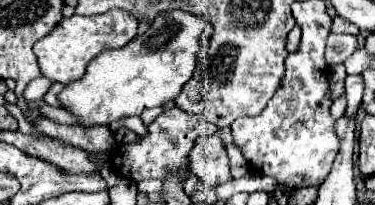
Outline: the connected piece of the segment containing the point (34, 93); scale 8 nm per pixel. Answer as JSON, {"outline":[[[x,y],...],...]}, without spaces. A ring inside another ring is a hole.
{"outline":[[[41,76],[41,78],[37,78],[37,80],[33,80],[27,88],[25,88],[25,100],[29,100],[29,102],[37,102],[37,100],[41,100],[41,96],[49,90],[49,84],[51,84],[51,80],[49,78],[45,78],[45,76]]]}

